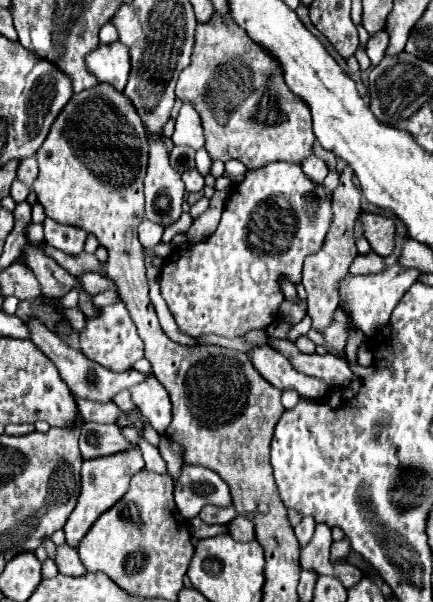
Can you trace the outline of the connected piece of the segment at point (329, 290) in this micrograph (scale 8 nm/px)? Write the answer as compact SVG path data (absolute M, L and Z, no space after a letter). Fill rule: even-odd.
M346 166L340 174L340 184L334 190L332 196L332 210L334 210L334 218L332 218L332 228L326 236L326 242L322 246L320 252L316 252L314 256L306 258L304 264L304 288L306 288L306 306L308 306L308 316L312 318L312 330L316 332L324 332L326 324L330 324L334 310L338 308L340 300L338 300L338 280L342 280L342 276L348 274L348 268L352 264L352 260L356 258L356 244L354 244L354 226L356 226L356 218L360 214L360 200L362 194L360 190L354 186L352 182L354 178L354 170L350 166Z

